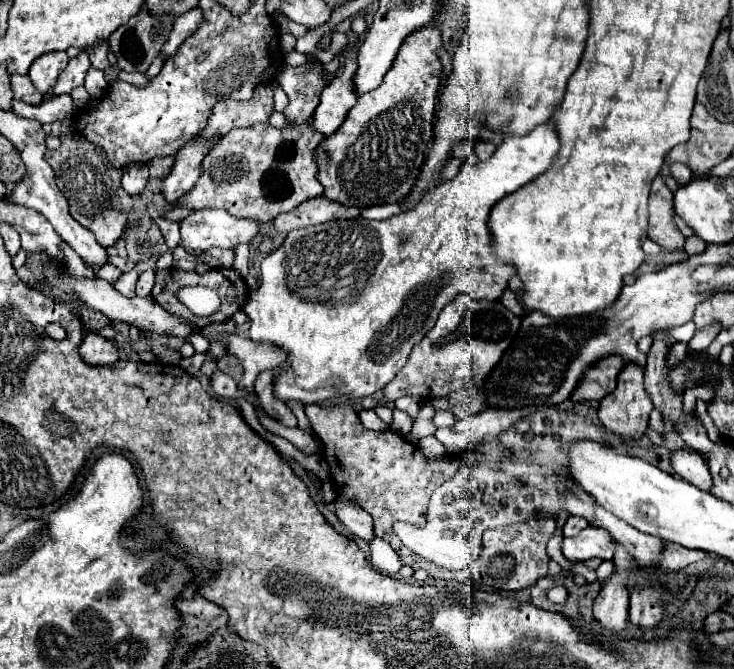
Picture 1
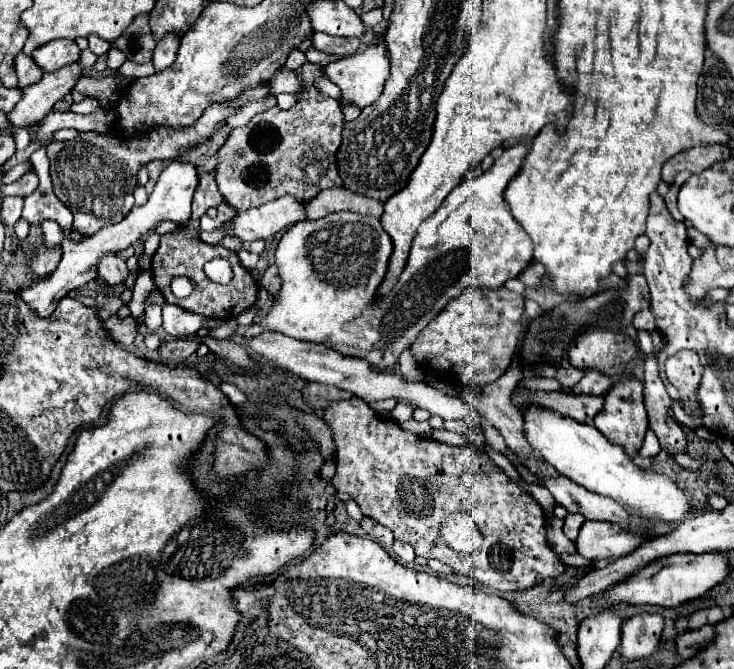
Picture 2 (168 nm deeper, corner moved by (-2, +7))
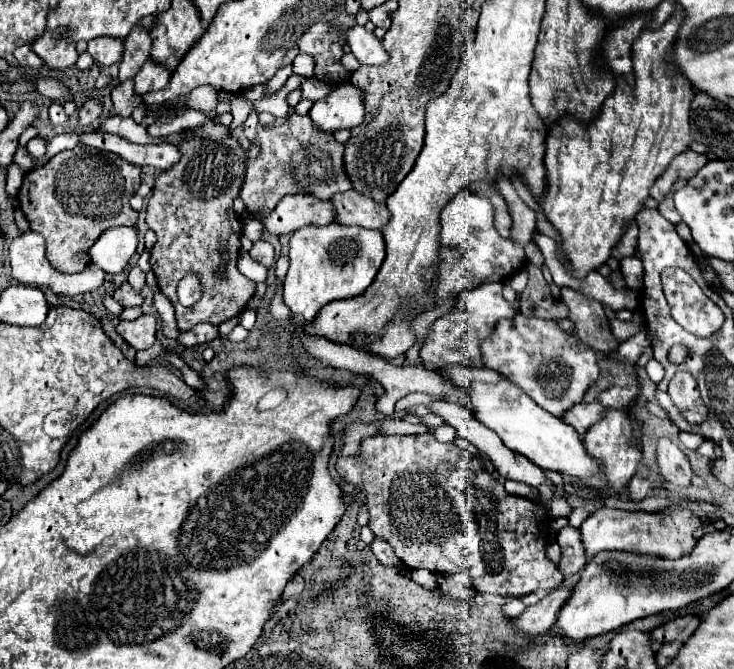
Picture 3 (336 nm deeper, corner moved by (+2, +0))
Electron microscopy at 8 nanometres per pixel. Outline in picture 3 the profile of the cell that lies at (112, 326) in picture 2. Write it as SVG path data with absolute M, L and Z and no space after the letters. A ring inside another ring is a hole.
M142 315L134 321L120 321L116 325L116 331L134 349L148 349L156 341L156 317Z

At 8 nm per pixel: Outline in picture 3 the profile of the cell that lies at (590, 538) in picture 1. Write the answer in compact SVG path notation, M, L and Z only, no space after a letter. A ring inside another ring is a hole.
M596 509L580 527L582 543L588 559L594 559L602 551L626 551L636 555L652 555L652 557L668 557L676 559L680 553L688 553L690 547L696 545L694 531L700 525L696 513L682 511L662 511L662 513L646 513L646 511L622 511L622 509Z

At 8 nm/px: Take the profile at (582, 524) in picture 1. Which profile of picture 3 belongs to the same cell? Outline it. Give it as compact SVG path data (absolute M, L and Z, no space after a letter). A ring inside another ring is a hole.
M566 525L558 531L556 537L560 549L562 549L562 561L558 565L558 569L562 571L562 575L574 575L580 573L582 567L586 565L586 553L582 549L582 541L580 541L580 531Z

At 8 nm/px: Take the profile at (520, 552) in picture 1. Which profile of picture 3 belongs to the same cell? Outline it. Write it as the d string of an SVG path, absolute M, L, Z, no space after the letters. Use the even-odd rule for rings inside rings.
M432 433L366 437L360 443L358 455L336 461L336 473L366 495L370 513L368 527L376 537L386 539L398 559L410 569L434 569L434 573L462 571L472 579L478 593L496 593L502 597L524 597L538 589L552 591L564 581L564 577L560 579L560 569L546 557L548 519L540 505L522 497L506 499L504 485L484 469L482 461L454 443L440 443ZM458 465L462 465L462 473L458 473ZM458 477L462 477L466 485L462 485ZM458 485L462 485L462 491L458 491ZM490 487L494 493L484 493Z

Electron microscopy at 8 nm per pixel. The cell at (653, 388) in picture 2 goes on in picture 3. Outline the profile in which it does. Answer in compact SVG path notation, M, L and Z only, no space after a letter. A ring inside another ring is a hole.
M660 437L656 457L658 457L660 475L666 481L670 481L674 487L680 487L680 489L690 485L692 469L690 469L688 457L682 453L678 443L670 441L668 437Z

